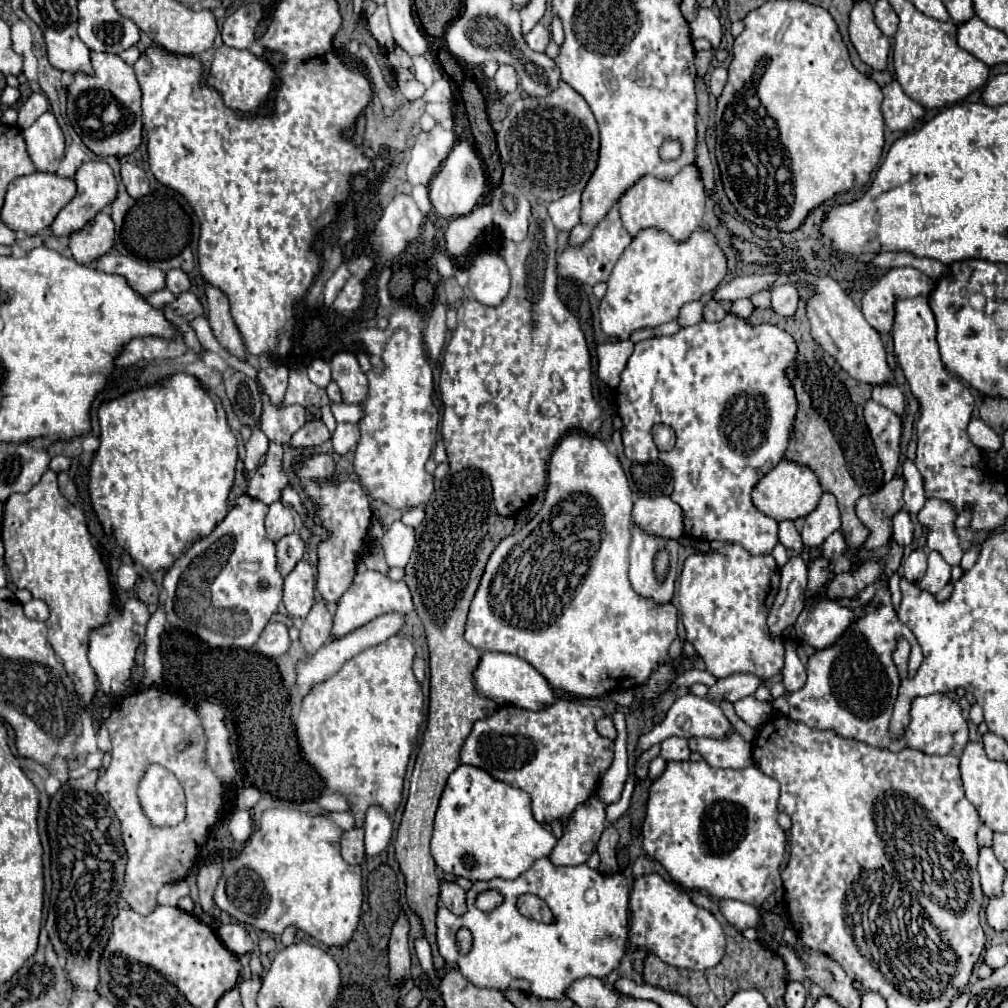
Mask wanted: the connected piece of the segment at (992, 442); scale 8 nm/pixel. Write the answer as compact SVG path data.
M972 418L970 426L968 426L968 436L970 436L970 440L972 440L978 448L982 448L982 450L996 452L996 450L1000 450L1000 446L1002 446L1000 436L998 436L990 426L986 426L982 420L978 420L978 418Z

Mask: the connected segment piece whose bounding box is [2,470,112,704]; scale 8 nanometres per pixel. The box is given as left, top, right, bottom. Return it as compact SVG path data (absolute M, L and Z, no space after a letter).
M52 470L32 490L8 498L2 516L2 542L6 548L4 564L16 588L26 588L34 598L48 604L48 642L62 658L76 692L90 704L96 692L96 674L86 658L88 634L108 618L110 580L98 550L90 542L84 512L60 494Z

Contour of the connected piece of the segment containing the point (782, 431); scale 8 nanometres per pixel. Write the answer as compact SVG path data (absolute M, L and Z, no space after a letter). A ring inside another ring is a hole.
M726 316L722 322L700 322L696 326L688 326L682 328L680 332L676 332L674 336L660 336L660 338L650 338L644 342L638 342L634 346L632 356L628 358L628 364L622 372L622 382L616 388L616 406L618 406L618 416L622 418L622 444L624 444L624 454L628 460L632 462L652 462L652 460L660 460L666 466L670 466L672 476L674 476L674 490L672 490L672 500L682 508L684 514L684 534L702 540L702 542L712 542L712 540L720 540L720 542L728 542L728 544L740 544L744 546L744 550L748 550L750 554L770 554L772 548L778 544L778 522L766 514L762 514L754 502L752 502L752 488L764 478L764 474L768 474L784 456L784 450L788 448L788 438L790 438L790 430L792 430L792 422L796 416L796 396L794 390L790 386L790 382L784 378L784 370L788 366L788 362L792 362L796 358L796 342L794 338L770 324L762 324L762 326L748 326L742 318L734 318L734 316ZM660 422L660 424L668 424L674 432L676 432L676 446L670 452L658 452L656 444L652 440L652 426Z

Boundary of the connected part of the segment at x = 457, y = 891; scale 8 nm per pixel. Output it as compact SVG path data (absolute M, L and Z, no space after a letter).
M442 882L442 888L440 888L440 900L442 904L456 916L464 914L466 910L466 902L464 902L464 890L454 884L454 882Z

